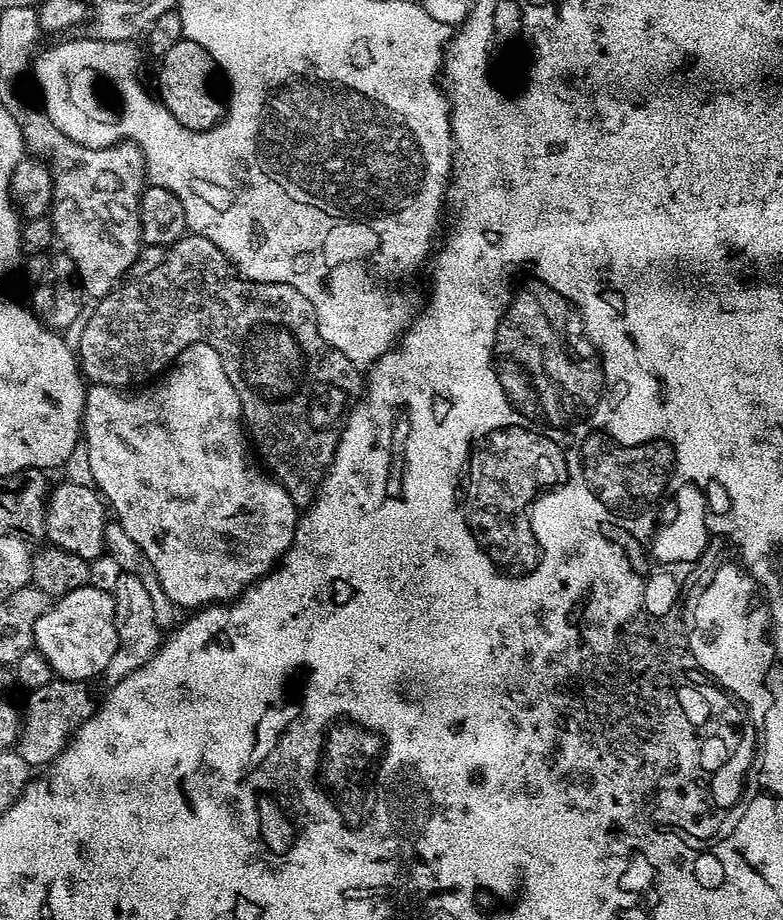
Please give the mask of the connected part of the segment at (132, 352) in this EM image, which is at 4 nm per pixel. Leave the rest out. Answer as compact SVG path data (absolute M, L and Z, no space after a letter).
M185 234L167 249L162 264L155 267L150 274L146 274L145 277L129 279L127 282L121 283L118 290L113 290L107 296L97 299L97 308L92 313L90 322L87 323L82 333L78 347L78 367L92 384L105 384L117 390L124 390L129 386L143 385L149 378L163 373L171 365L172 361L176 359L176 355L191 344L205 344L206 346L214 346L214 350L218 350L218 358L222 358L222 366L226 370L226 378L230 378L230 386L234 386L234 390L240 399L242 424L250 437L250 444L254 449L255 455L256 452L260 455L261 461L259 460L259 463L263 465L269 476L273 476L283 486L286 494L290 494L290 498L296 503L297 509L303 510L307 508L312 503L312 497L315 496L316 489L319 488L320 483L324 480L324 473L332 465L332 455L336 452L338 436L335 431L317 430L313 427L307 415L302 411L301 405L299 408L292 399L300 391L303 393L305 389L315 384L315 382L327 381L329 378L334 377L332 375L339 368L347 369L349 367L347 358L338 350L331 348L322 338L322 334L318 334L316 315L312 313L310 302L306 302L305 296L298 294L298 290L294 290L294 286L286 286L282 282L259 284L253 280L248 280L232 267L228 256L222 254L222 250L218 250L218 246L214 246L214 242L210 242L210 238L202 238L195 234Z

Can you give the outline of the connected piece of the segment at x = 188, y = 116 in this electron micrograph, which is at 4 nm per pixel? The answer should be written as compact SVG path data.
M180 39L174 46L167 50L164 56L159 57L160 69L156 72L156 88L160 103L170 110L170 114L186 130L201 132L213 128L219 120L224 119L226 104L223 99L216 97L216 92L211 88L212 64L214 58L207 48L198 46L198 42Z

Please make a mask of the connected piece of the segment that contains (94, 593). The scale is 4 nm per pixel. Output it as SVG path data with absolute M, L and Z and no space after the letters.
M91 586L71 587L64 596L49 603L46 611L34 622L32 642L35 651L42 654L42 658L50 664L53 673L59 679L88 682L91 681L91 676L99 677L106 670L106 666L110 666L110 658L114 658L114 650L118 646L111 591L104 591Z

